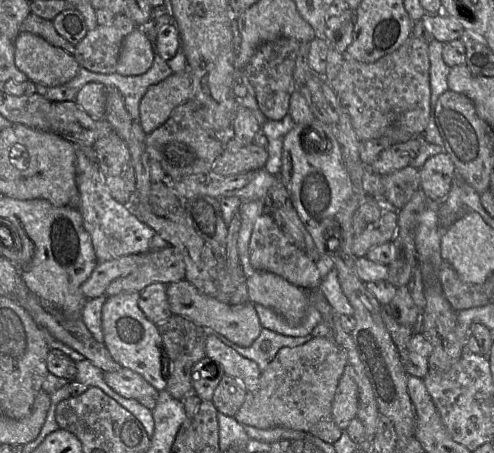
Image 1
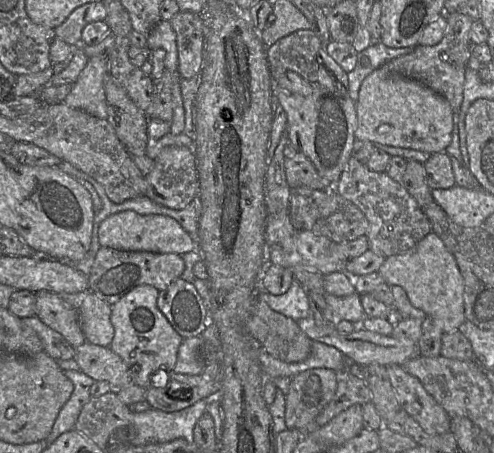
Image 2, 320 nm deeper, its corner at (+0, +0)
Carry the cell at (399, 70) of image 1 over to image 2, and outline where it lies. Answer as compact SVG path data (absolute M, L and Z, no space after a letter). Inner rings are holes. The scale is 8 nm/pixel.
M461 13L447 14L446 19L447 28L442 40L438 44L434 46L418 44L411 53L396 57L385 63L384 66L393 73L423 83L436 93L445 97L453 111L453 123L454 125L458 125L463 101L465 70L473 46L471 45L469 35L475 20Z

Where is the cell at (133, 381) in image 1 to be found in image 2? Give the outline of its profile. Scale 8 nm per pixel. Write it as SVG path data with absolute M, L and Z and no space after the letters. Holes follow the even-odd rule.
M86 342L75 348L73 359L83 373L96 382L109 382L114 390L121 390L133 384L133 375L128 365L110 347Z

